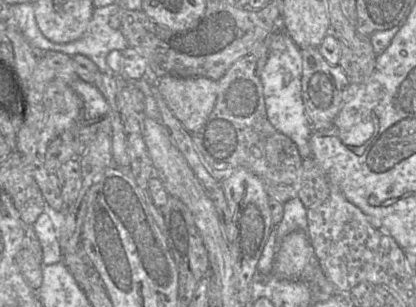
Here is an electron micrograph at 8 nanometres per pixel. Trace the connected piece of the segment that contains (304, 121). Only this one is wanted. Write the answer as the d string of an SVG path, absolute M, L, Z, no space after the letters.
M284 30L274 33L268 47L268 59L261 73L267 117L279 132L294 142L301 157L305 159L312 157L310 136L313 131L301 96L302 70L301 49Z

